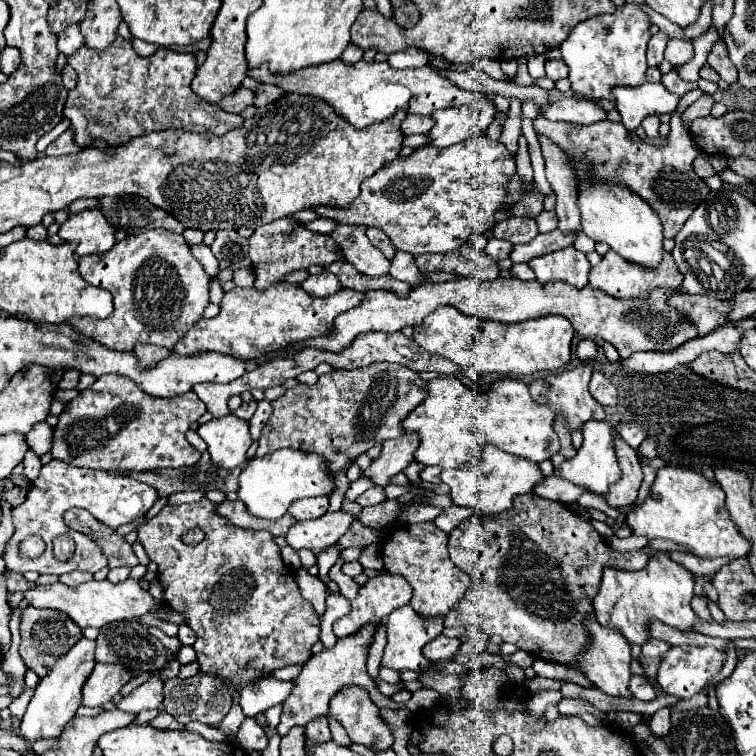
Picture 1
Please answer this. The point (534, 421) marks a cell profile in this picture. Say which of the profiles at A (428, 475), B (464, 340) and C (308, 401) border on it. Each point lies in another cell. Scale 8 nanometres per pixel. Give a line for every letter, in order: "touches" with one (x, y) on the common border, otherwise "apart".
A: touches (436, 465)
B: touches (509, 377)
C: touches (415, 407)

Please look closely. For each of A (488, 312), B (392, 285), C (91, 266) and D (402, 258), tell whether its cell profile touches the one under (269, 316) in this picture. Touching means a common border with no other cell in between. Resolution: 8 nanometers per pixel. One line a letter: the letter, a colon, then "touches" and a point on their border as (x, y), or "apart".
A: touches (332, 325)
B: touches (352, 288)
C: touches (186, 332)
D: apart

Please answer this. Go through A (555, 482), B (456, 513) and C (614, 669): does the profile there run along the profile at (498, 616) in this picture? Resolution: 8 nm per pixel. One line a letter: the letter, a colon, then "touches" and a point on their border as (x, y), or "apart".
A: touches (549, 499)
B: touches (461, 522)
C: touches (589, 641)

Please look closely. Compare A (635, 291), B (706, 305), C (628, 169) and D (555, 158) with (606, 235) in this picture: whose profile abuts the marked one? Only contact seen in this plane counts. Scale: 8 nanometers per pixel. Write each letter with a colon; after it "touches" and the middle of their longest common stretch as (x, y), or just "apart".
A: touches (637, 264)
B: apart
C: touches (635, 194)
D: touches (578, 208)

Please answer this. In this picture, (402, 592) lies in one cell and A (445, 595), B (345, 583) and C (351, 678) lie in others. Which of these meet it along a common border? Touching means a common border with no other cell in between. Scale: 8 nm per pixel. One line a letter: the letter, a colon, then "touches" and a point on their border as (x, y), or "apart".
A: touches (405, 580)
B: touches (357, 593)
C: touches (359, 631)

